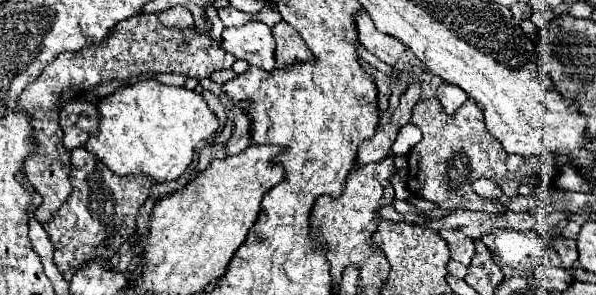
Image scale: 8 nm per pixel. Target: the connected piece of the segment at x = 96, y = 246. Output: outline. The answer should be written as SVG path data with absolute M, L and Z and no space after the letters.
M77 147L71 151L71 185L73 193L67 203L61 205L57 215L43 225L55 245L53 259L61 273L77 269L95 257L111 259L119 251L137 229L137 213L149 195L151 179L139 179L139 175L117 175L91 151Z

